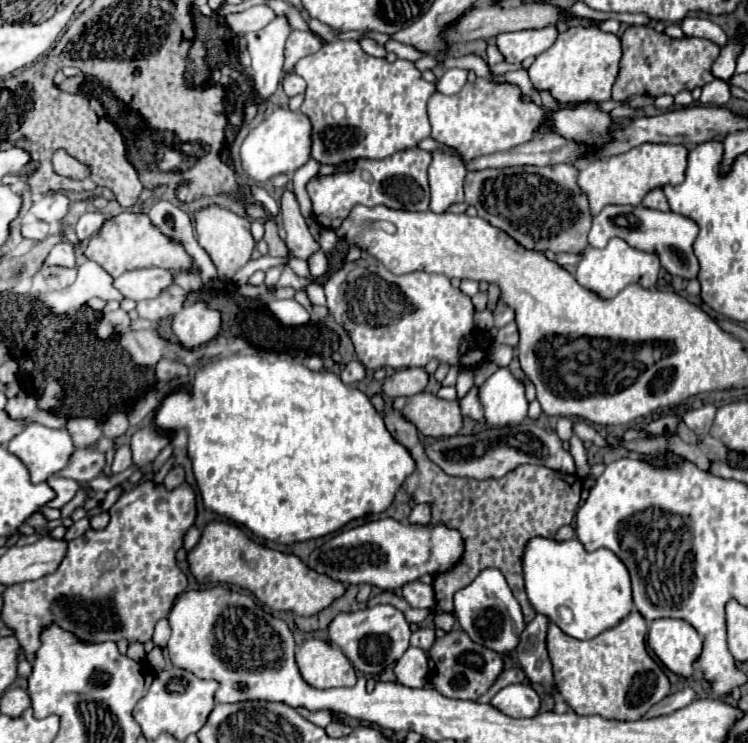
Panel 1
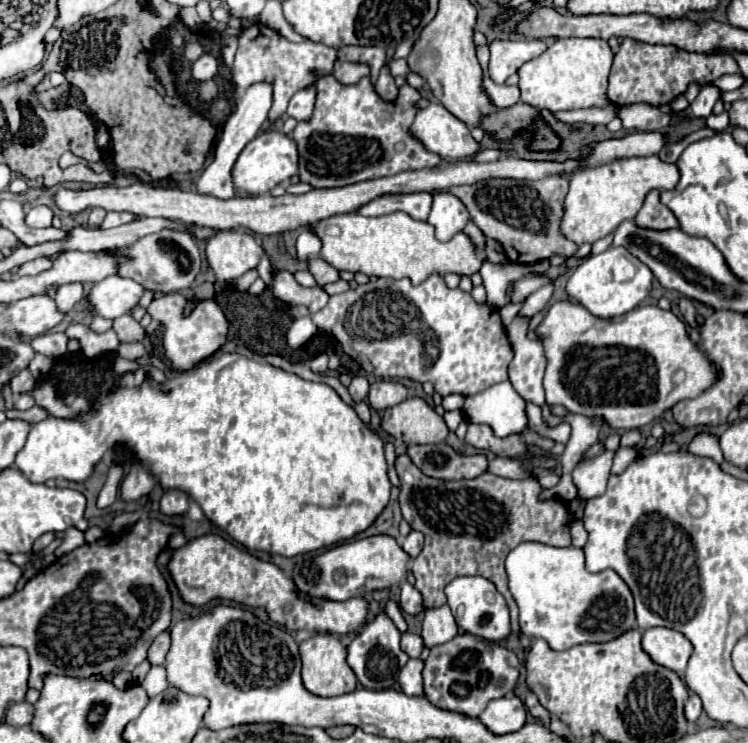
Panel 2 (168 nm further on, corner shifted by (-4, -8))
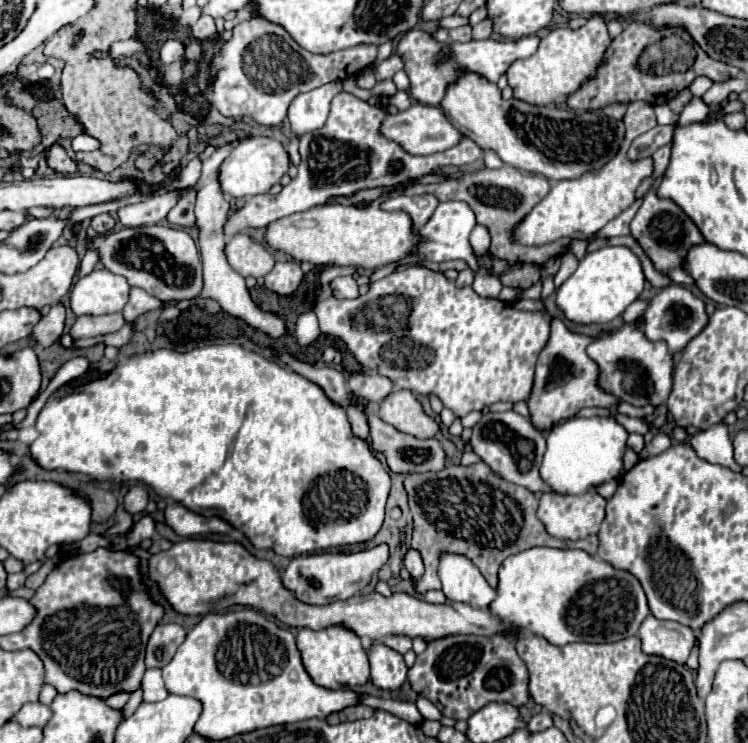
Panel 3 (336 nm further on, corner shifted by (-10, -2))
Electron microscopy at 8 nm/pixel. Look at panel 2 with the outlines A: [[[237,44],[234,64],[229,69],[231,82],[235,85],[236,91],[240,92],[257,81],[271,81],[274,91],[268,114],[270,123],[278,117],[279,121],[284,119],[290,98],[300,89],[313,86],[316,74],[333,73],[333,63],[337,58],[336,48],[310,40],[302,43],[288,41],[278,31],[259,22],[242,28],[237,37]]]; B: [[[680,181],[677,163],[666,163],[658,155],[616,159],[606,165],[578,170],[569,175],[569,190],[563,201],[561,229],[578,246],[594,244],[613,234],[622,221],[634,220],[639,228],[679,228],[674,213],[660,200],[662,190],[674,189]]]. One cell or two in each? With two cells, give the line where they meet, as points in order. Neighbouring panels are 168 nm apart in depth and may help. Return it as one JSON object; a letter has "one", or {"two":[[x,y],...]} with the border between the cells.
{"A":"one","B":{"two":[[660,191],[653,189],[646,195],[633,219]]}}

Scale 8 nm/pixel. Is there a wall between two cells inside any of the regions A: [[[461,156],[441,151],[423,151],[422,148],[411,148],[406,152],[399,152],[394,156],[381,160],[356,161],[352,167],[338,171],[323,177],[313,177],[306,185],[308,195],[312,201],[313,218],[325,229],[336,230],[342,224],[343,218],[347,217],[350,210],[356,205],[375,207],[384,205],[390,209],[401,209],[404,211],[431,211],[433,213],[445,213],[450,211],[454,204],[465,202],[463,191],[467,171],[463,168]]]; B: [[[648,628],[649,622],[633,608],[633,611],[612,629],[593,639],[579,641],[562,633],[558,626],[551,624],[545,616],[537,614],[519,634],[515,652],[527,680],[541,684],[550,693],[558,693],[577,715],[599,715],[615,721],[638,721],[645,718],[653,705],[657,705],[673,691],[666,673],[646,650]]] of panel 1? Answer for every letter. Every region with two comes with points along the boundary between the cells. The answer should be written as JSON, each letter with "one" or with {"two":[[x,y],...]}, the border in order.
{"A":{"two":[[432,154],[426,171],[430,193],[429,209]]},"B":{"two":[[548,621],[545,633],[545,649],[552,666],[555,691]]}}

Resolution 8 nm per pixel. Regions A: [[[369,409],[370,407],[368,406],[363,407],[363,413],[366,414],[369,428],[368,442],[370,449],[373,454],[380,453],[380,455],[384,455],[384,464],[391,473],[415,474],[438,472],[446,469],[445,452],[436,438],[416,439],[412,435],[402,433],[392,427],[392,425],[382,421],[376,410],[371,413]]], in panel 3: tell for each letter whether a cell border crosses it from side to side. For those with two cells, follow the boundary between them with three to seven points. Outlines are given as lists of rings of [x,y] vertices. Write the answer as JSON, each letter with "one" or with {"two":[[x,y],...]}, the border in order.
{"A":"one"}

